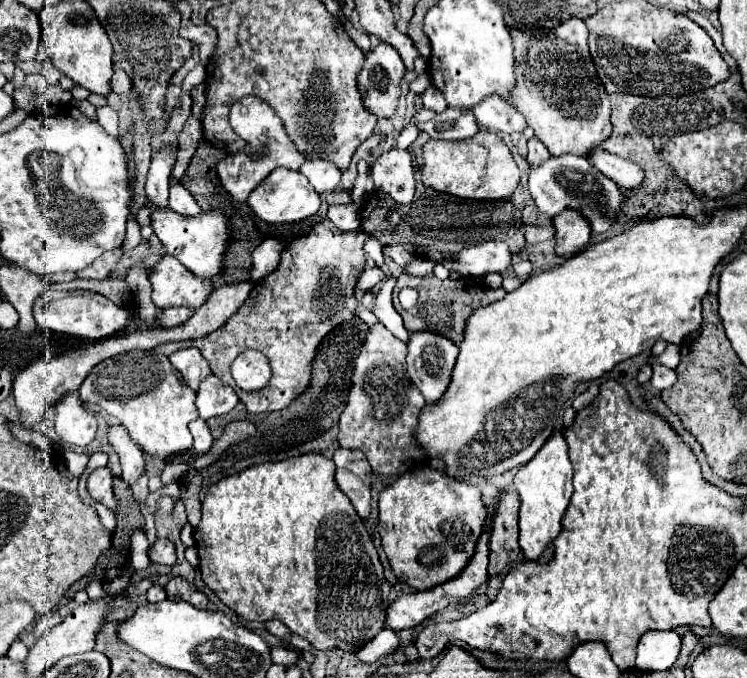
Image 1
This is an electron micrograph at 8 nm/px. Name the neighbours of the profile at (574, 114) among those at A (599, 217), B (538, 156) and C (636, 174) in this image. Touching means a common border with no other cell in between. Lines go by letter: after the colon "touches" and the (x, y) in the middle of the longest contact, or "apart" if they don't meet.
A: touches (570, 153)
B: touches (543, 144)
C: touches (592, 151)

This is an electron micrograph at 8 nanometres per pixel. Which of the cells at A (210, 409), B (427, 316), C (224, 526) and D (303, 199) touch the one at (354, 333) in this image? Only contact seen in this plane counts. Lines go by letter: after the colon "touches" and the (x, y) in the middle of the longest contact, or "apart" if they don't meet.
A: touches (225, 413)
B: apart
C: touches (266, 462)
D: apart

